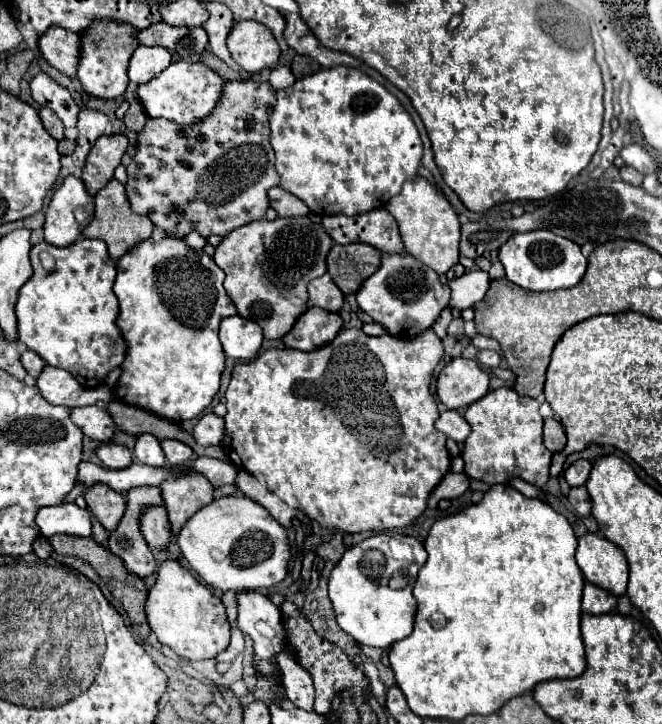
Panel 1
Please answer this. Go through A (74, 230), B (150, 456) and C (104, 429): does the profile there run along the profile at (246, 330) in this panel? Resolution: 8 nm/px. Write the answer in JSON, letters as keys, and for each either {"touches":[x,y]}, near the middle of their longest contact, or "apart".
{"A":"apart","B":"apart","C":"apart"}

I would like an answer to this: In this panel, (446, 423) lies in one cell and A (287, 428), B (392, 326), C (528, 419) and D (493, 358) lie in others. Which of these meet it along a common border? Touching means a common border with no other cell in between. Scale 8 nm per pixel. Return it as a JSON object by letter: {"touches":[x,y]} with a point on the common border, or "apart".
{"A":{"touches":[437,428]},"B":"apart","C":{"touches":[470,428]},"D":"apart"}

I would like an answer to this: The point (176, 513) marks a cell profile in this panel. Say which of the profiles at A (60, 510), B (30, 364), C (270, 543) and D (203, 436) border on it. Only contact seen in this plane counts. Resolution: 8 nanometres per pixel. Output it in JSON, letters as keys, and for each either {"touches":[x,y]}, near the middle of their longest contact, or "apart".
{"A":"apart","B":"apart","C":{"touches":[192,515]},"D":"apart"}

